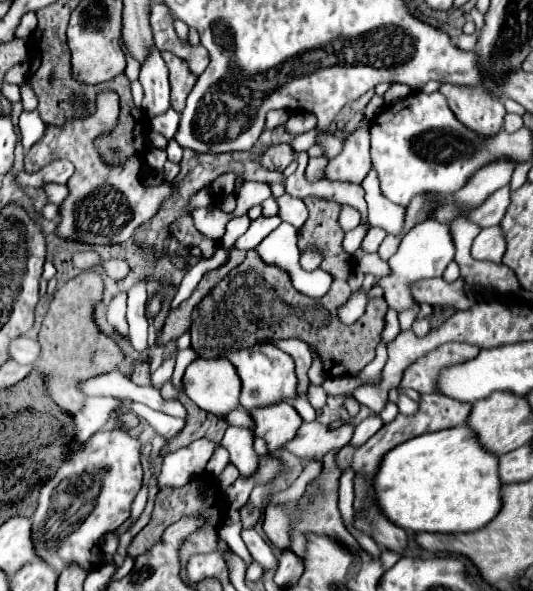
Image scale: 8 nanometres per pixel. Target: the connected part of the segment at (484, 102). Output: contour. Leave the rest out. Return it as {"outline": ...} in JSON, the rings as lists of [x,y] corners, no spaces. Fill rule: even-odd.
{"outline":[[[440,85],[440,93],[448,99],[450,109],[466,127],[480,135],[494,135],[502,129],[502,117],[506,113],[502,97],[490,97],[482,87]]]}

